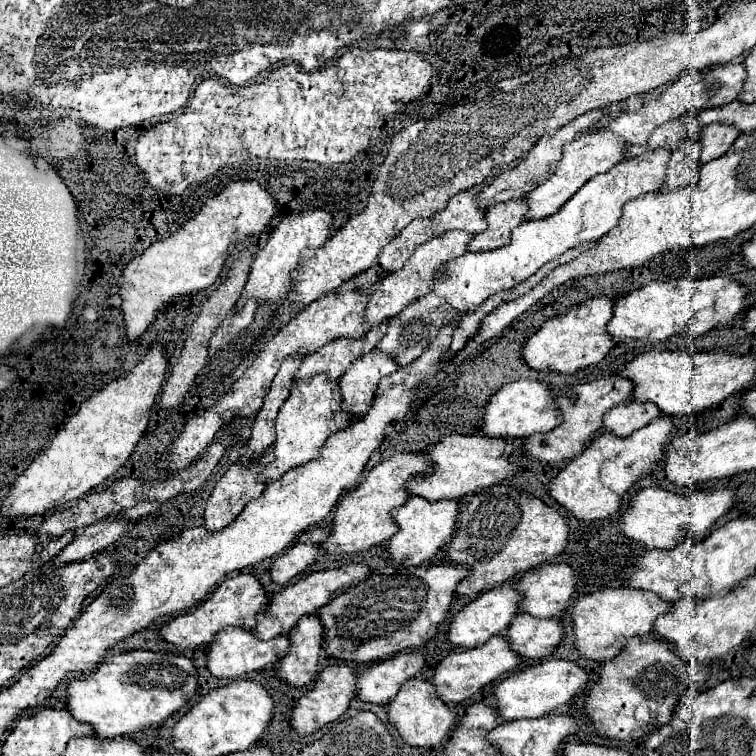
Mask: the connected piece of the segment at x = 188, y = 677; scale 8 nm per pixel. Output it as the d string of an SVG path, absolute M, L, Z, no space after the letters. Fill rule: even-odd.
M126 651L106 657L90 675L74 679L68 685L66 707L78 721L90 723L96 737L124 737L164 723L190 701L196 687L198 669L192 659L172 653Z

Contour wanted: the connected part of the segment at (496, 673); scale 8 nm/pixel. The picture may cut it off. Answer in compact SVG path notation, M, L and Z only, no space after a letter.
M498 635L480 647L474 647L468 651L456 651L456 653L450 653L448 657L444 657L436 667L434 685L438 689L440 699L444 699L444 703L462 703L462 701L470 699L472 695L476 695L486 683L492 683L492 681L516 671L518 665L520 665L520 657L512 651L508 639Z

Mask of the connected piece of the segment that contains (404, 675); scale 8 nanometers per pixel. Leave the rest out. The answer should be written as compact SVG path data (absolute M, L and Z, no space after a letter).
M400 653L392 659L386 659L368 671L360 673L358 679L358 697L370 703L388 703L396 697L400 685L422 673L426 659L420 653Z

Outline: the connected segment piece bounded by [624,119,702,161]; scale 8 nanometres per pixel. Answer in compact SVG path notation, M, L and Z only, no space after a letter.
M674 119L674 121L668 121L660 127L654 129L654 133L650 135L648 143L642 145L642 147L626 147L624 151L624 159L634 159L646 151L654 151L654 149L672 149L676 147L676 143L680 143L680 139L690 139L690 141L696 141L696 135L700 135L700 127L696 127L696 123L688 123L686 127L680 127L680 119Z

